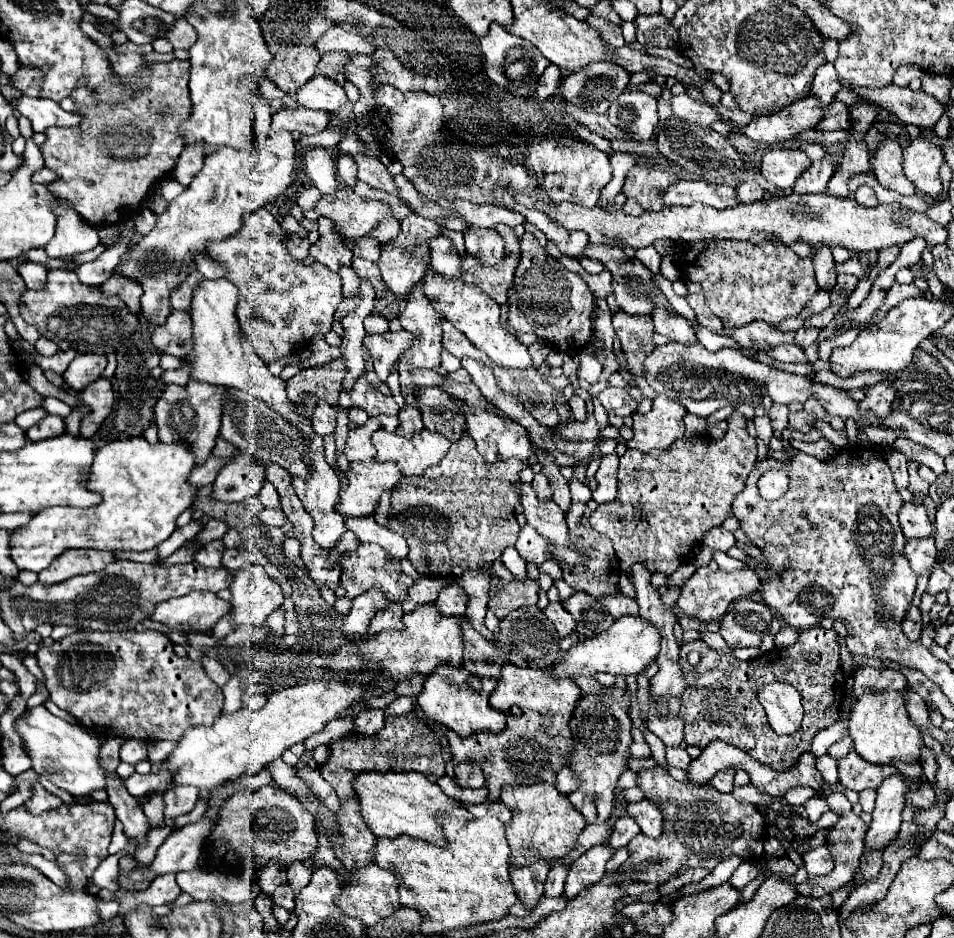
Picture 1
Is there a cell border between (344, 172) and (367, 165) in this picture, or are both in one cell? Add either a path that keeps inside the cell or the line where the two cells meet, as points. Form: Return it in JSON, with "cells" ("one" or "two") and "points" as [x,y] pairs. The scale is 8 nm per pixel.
{"cells":"two","points":[[352,155],[358,166],[358,172],[356,175],[357,180]]}

